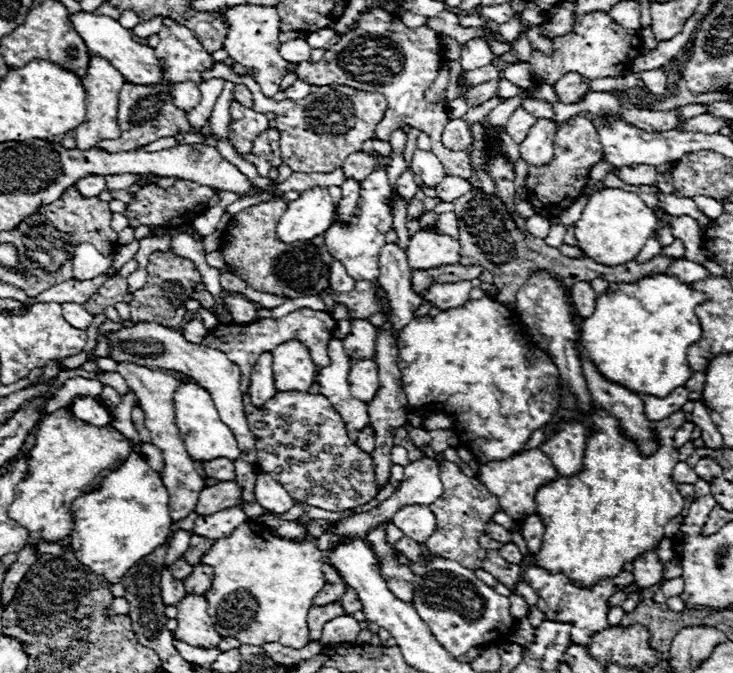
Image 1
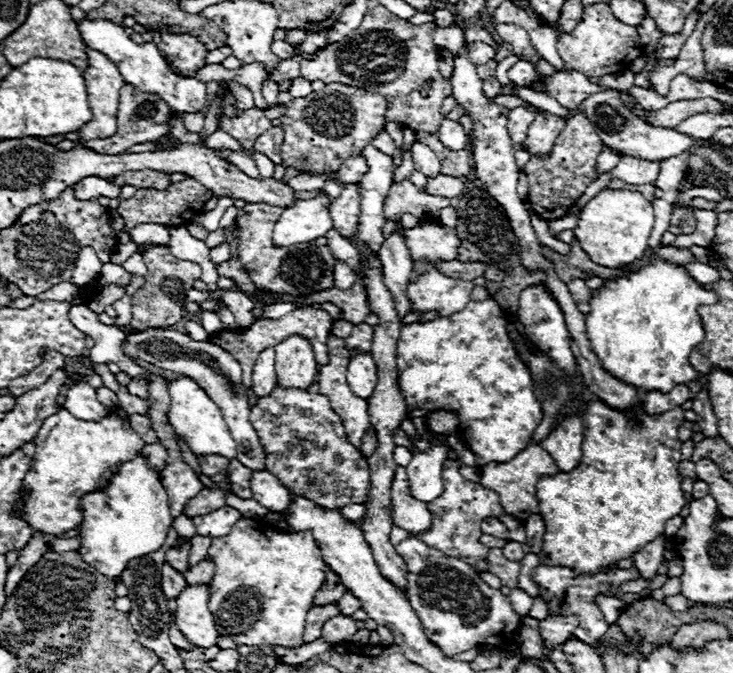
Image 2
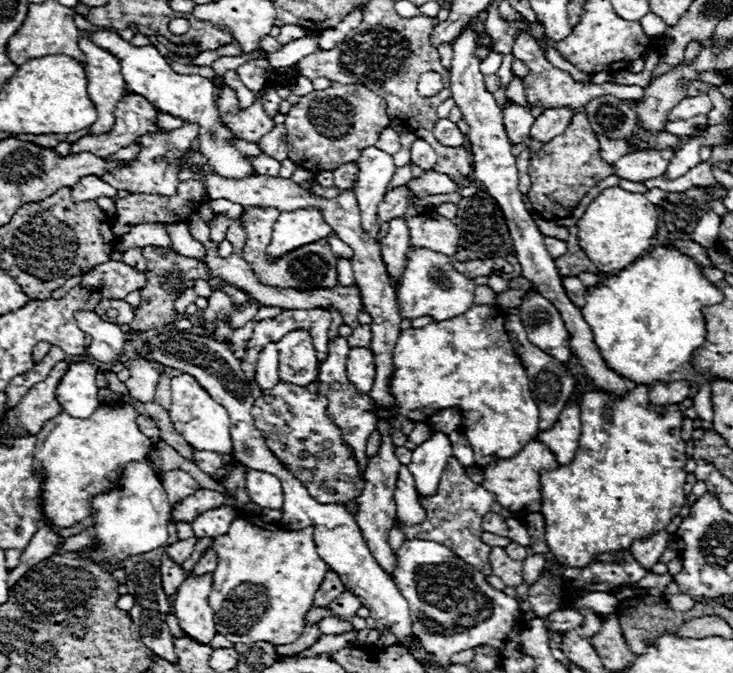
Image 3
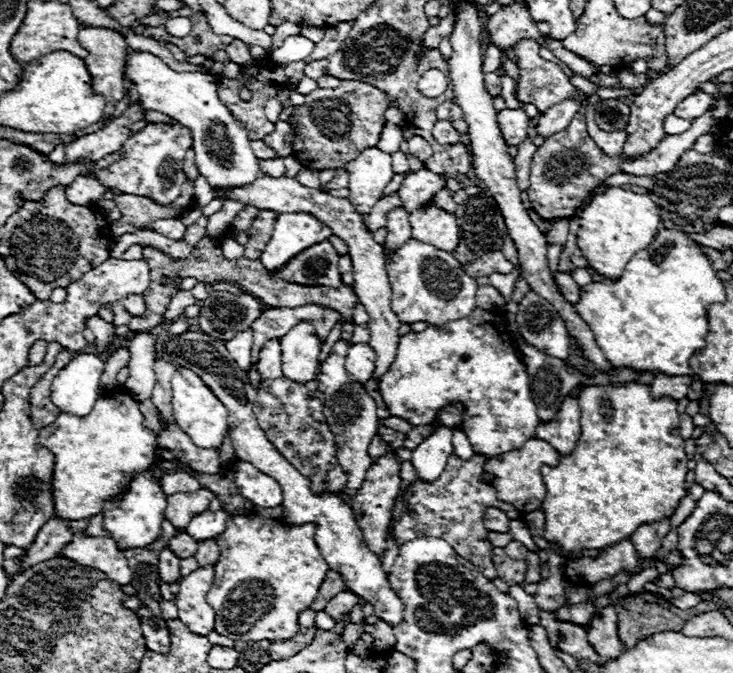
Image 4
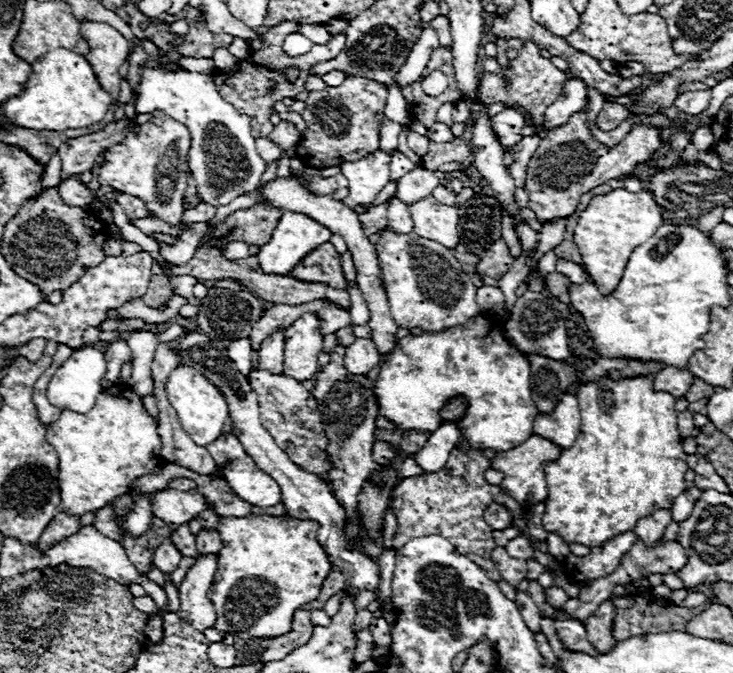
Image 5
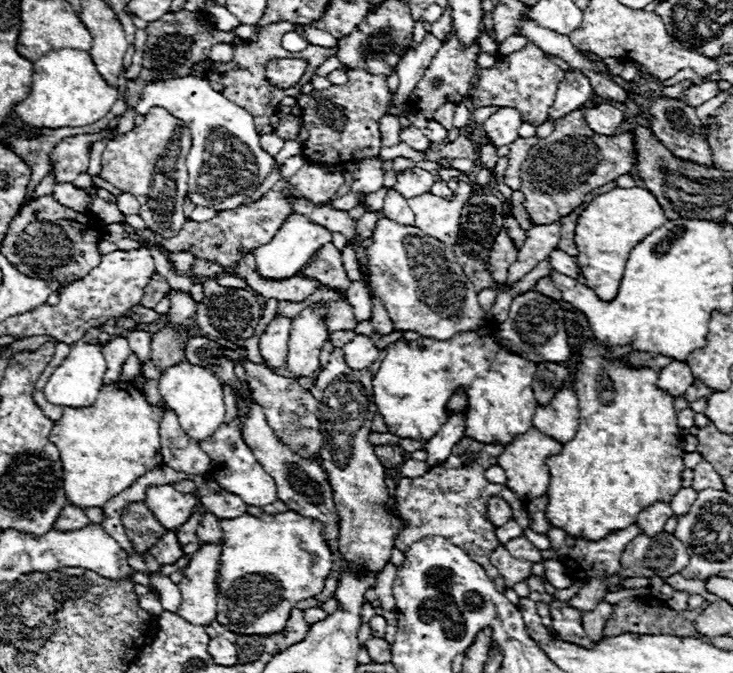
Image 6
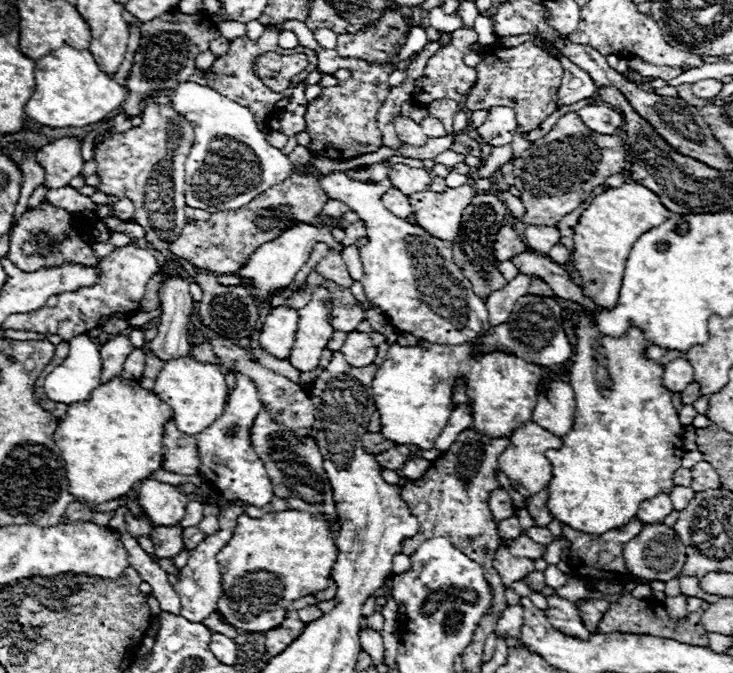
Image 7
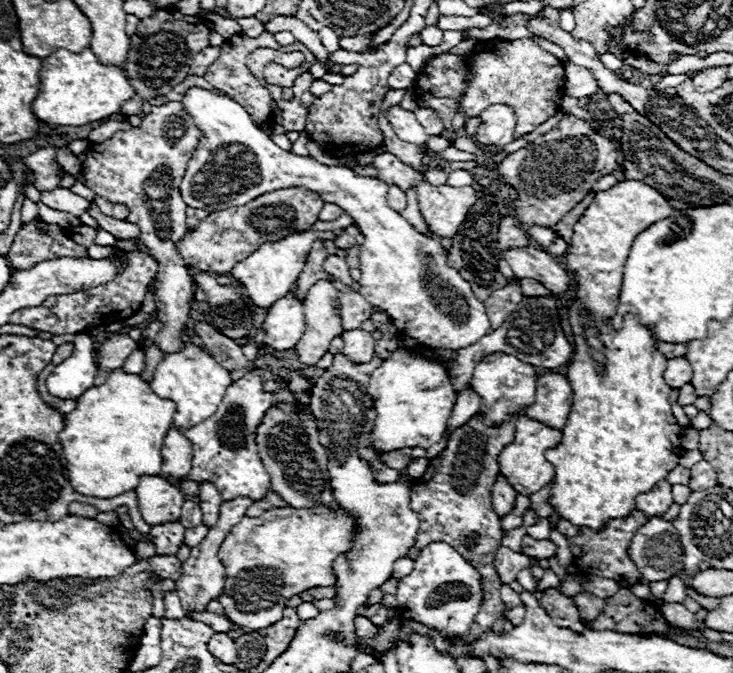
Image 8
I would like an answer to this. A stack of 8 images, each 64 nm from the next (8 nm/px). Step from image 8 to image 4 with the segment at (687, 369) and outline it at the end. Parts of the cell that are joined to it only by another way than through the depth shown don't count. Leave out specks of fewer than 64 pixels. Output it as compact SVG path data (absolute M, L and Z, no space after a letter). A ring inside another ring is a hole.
M656 376L650 384L652 398L672 398L682 400L690 392L692 378L690 376Z

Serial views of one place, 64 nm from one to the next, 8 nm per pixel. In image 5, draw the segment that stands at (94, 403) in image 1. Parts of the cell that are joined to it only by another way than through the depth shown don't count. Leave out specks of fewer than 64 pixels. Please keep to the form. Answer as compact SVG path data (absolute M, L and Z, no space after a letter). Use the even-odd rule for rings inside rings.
M84 346L84 348L78 348L72 352L70 360L64 362L54 378L50 380L48 384L48 400L50 404L62 408L62 410L72 410L72 412L78 412L78 414L86 414L92 410L94 402L96 402L96 396L100 394L102 386L100 386L100 380L106 372L106 360L104 360L104 354L98 352L96 348L92 346Z

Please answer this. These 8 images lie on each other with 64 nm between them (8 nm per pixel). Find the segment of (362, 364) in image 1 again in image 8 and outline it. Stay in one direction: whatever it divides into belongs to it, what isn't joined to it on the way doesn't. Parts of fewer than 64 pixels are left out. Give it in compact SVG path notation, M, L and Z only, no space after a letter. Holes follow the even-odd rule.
M352 330L352 332L344 332L344 348L342 354L354 362L354 364L364 364L370 362L374 358L374 338L364 332L364 330Z

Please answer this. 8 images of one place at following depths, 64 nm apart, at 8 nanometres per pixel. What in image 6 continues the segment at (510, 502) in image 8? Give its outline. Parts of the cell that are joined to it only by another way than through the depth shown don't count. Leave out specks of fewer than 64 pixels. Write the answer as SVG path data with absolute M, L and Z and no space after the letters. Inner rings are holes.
M492 496L492 500L488 500L488 520L490 520L496 528L500 528L500 524L506 524L510 518L512 518L510 506L508 506L502 498Z

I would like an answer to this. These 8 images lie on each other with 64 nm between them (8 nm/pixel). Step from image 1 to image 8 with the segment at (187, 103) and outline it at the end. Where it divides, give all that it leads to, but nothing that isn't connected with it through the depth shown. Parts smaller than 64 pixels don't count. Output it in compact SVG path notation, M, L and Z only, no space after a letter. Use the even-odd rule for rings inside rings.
M194 86L180 102L202 130L198 148L186 164L186 174L180 184L182 198L188 206L216 212L244 206L272 190L304 186L320 194L324 202L340 204L354 218L364 234L364 244L360 246L360 294L370 304L382 308L404 336L416 338L424 346L458 350L490 332L484 304L474 296L468 280L456 268L448 266L448 252L440 240L418 232L398 212L388 208L386 182L356 176L350 168L324 166L310 156L294 156L278 148L232 98Z

